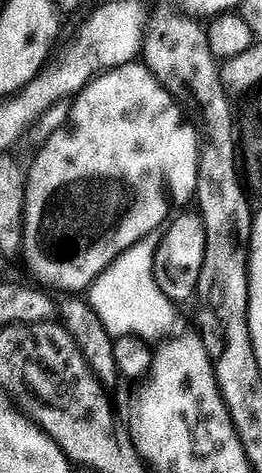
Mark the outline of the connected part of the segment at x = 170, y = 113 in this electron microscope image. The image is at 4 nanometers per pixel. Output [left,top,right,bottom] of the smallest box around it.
[27,63,203,272]

